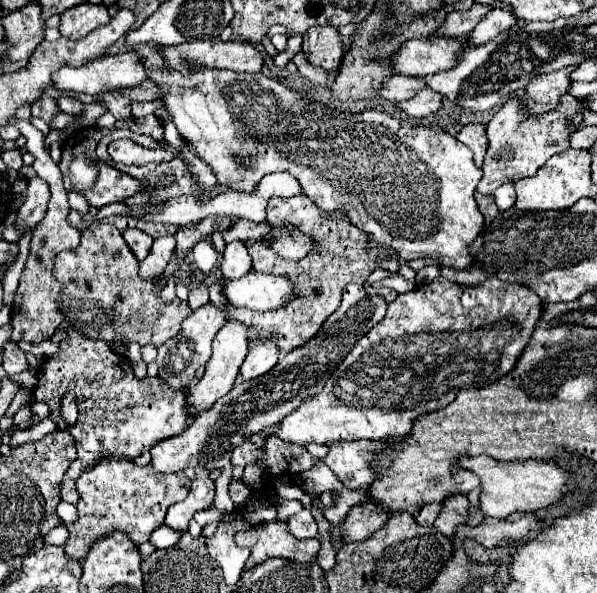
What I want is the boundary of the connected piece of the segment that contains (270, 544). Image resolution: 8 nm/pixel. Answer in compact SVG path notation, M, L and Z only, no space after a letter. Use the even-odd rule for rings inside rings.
M266 522L260 528L250 528L248 532L236 534L238 546L250 546L252 554L246 560L244 570L268 560L272 556L290 558L298 562L312 562L320 550L318 538L296 538L290 534L286 522Z

